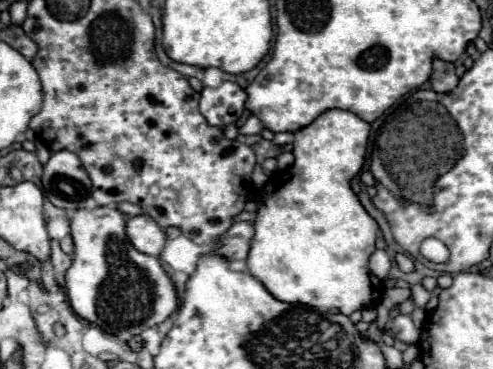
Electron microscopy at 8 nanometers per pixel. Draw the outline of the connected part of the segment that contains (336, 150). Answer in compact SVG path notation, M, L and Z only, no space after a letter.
M330 109L316 117L310 125L294 133L294 165L292 177L280 185L272 195L258 199L258 211L252 221L254 237L246 257L250 275L254 275L268 293L278 301L302 303L320 311L340 309L350 315L366 307L374 307L380 299L382 285L370 277L368 259L376 249L378 223L368 215L358 197L354 195L350 181L360 173L364 165L370 125L350 111Z

